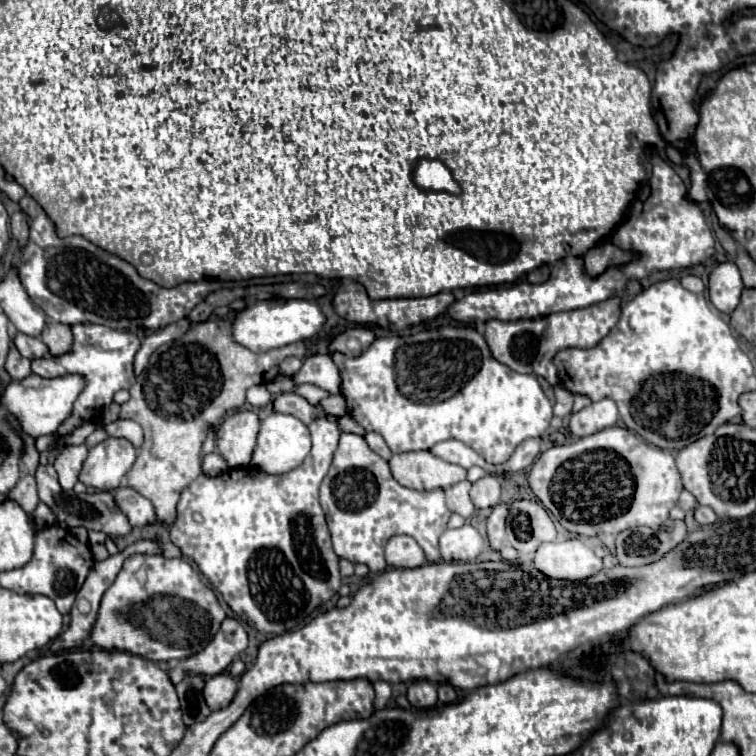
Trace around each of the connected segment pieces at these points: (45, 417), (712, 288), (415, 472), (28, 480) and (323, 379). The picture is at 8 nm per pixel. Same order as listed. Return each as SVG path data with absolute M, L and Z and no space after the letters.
M31 373L29 377L21 379L21 381L13 381L5 387L5 391L1 393L1 407L15 415L21 431L31 435L31 437L41 437L41 435L51 435L57 431L59 423L71 415L73 403L77 399L77 395L81 393L85 381L81 375L65 375L65 377L57 377L57 379L43 379L37 377L35 373Z
M729 261L719 263L711 271L707 291L709 291L709 301L717 311L727 315L735 311L735 307L739 305L741 289L743 289L743 281L735 263L729 263Z
M431 451L401 453L389 459L391 475L409 489L429 491L429 489L447 489L459 481L465 481L467 471L461 465L447 463L435 457Z
M25 475L19 479L19 483L9 491L9 497L13 501L17 501L25 513L33 513L37 503L39 503L39 497L37 497L37 489L35 489L35 477L33 475Z
M311 355L303 359L303 367L297 375L291 377L295 383L313 383L331 395L339 393L341 379L339 379L339 369L331 361L331 355Z

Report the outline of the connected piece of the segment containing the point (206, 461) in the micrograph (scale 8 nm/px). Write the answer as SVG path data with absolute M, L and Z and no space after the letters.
M209 453L209 455L203 457L201 467L203 467L205 475L219 475L219 473L223 473L227 469L227 463L219 453Z

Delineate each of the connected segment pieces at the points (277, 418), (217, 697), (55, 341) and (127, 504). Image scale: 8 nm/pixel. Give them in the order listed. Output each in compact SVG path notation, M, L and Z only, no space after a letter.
M271 413L269 417L265 417L261 421L261 429L257 435L257 447L253 451L251 465L265 473L273 473L273 475L287 473L287 471L299 467L299 463L303 463L303 459L309 455L309 451L311 451L311 435L309 435L307 425L303 425L293 415Z
M213 675L205 681L203 697L211 709L223 709L231 703L233 695L237 691L237 681L231 675Z
M47 319L47 327L43 329L41 339L49 347L51 355L63 355L73 345L71 327L69 325L63 325L63 323L57 323L53 319Z
M119 487L115 489L115 501L119 509L127 515L129 523L133 527L145 527L155 523L155 507L149 499L139 495L137 491L129 487Z

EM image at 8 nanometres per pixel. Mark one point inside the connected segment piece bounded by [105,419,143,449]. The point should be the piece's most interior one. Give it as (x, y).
(130, 430)

